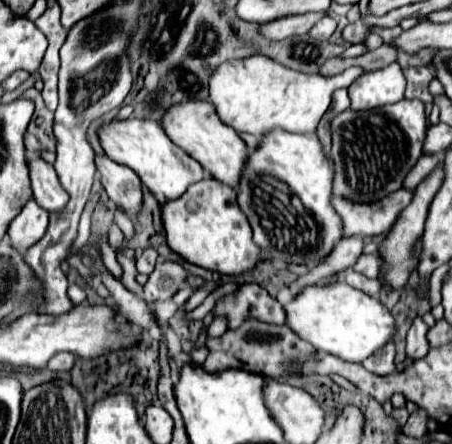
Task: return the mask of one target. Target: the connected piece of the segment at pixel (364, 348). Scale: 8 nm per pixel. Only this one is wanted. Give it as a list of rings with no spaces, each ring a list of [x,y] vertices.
[[[340,280],[306,286],[298,296],[284,304],[284,312],[286,326],[292,328],[300,338],[310,342],[318,352],[334,354],[346,362],[362,362],[374,354],[378,346],[384,346],[388,340],[392,340],[396,330],[392,314],[380,300]]]

